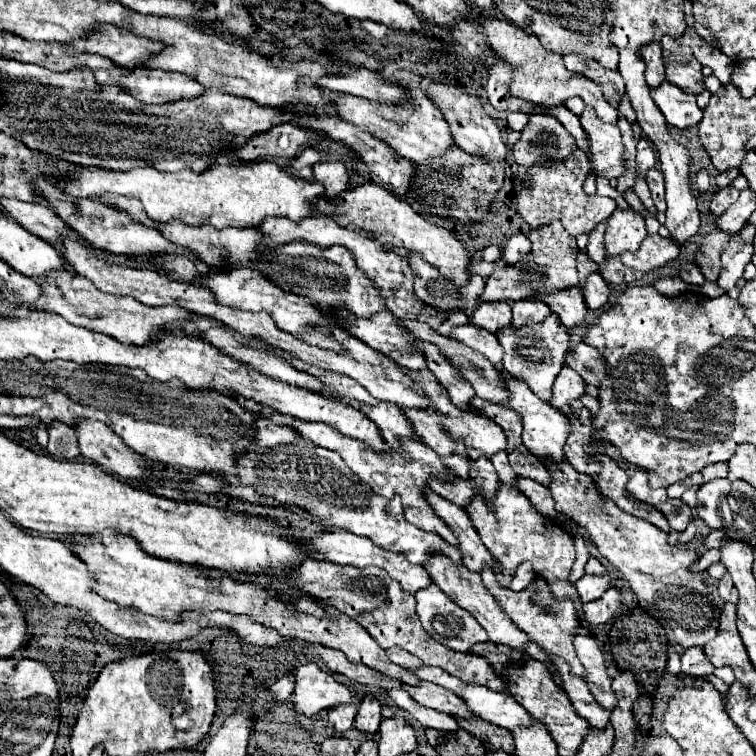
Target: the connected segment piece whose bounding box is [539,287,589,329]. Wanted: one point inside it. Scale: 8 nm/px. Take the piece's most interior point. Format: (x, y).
(569, 305)

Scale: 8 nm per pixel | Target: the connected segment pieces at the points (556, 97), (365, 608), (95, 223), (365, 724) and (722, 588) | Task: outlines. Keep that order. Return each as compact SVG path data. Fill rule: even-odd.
M487 17L487 19L481 19L481 23L485 25L483 33L487 37L487 43L495 49L497 57L501 57L503 61L507 61L511 65L517 65L515 77L511 81L511 93L515 97L521 97L521 99L535 103L535 105L563 105L569 97L579 95L579 97L585 99L585 103L589 107L595 109L601 121L617 125L618 111L605 101L599 87L589 77L585 77L583 73L569 71L559 55L547 51L539 43L537 35L523 31L521 27L515 27L515 23L505 21L505 19Z
M307 559L307 565L301 567L301 573L295 573L295 583L299 583L299 587L303 587L307 593L317 595L317 599L325 599L341 613L347 613L351 619L359 621L383 649L399 645L405 651L417 655L425 665L441 667L465 683L479 683L493 691L507 693L507 681L487 663L487 659L481 655L457 653L443 647L441 643L435 643L435 639L431 639L431 635L421 629L419 615L415 611L415 597L407 595L383 569L359 569L353 565L333 565L329 561Z
M39 181L37 183L41 195L51 203L51 207L55 209L55 213L71 227L75 229L81 237L85 237L91 245L95 245L97 249L105 249L109 253L125 253L125 255L145 255L145 257L151 257L151 255L185 255L189 257L193 263L201 265L201 259L193 255L193 251L189 251L189 247L183 247L183 245L175 245L173 241L167 241L165 235L161 235L161 231L157 231L155 227L147 227L147 225L141 225L137 221L133 221L131 217L127 217L123 211L117 211L117 209L111 209L107 205L101 205L97 201L91 201L91 199L79 199L75 207L75 199L71 199L69 195L63 193L59 188L49 185L49 183L43 183Z
M365 697L355 717L355 727L363 733L375 733L381 723L381 703L375 697Z
M727 573L719 579L719 595L727 603L737 603L737 591L735 591L735 585L731 581L731 575L727 575Z

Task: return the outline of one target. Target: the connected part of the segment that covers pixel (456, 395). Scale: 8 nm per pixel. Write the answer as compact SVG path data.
M415 343L415 347L419 347L425 353L429 371L447 389L451 401L457 407L471 411L471 397L475 397L471 383L467 383L467 379L463 379L463 375L459 375L459 371L455 371L455 367L451 367L451 363L447 363L447 359L443 359L443 355L439 355L439 349L435 345Z

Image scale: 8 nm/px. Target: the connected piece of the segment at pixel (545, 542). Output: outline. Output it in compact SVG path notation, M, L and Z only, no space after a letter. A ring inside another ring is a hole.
M501 485L493 503L483 501L483 497L475 497L467 507L467 513L485 547L501 563L497 581L503 587L509 587L511 577L521 561L531 561L535 575L541 575L549 583L567 581L575 563L573 535L569 535L569 531L557 521L543 517L521 491Z

